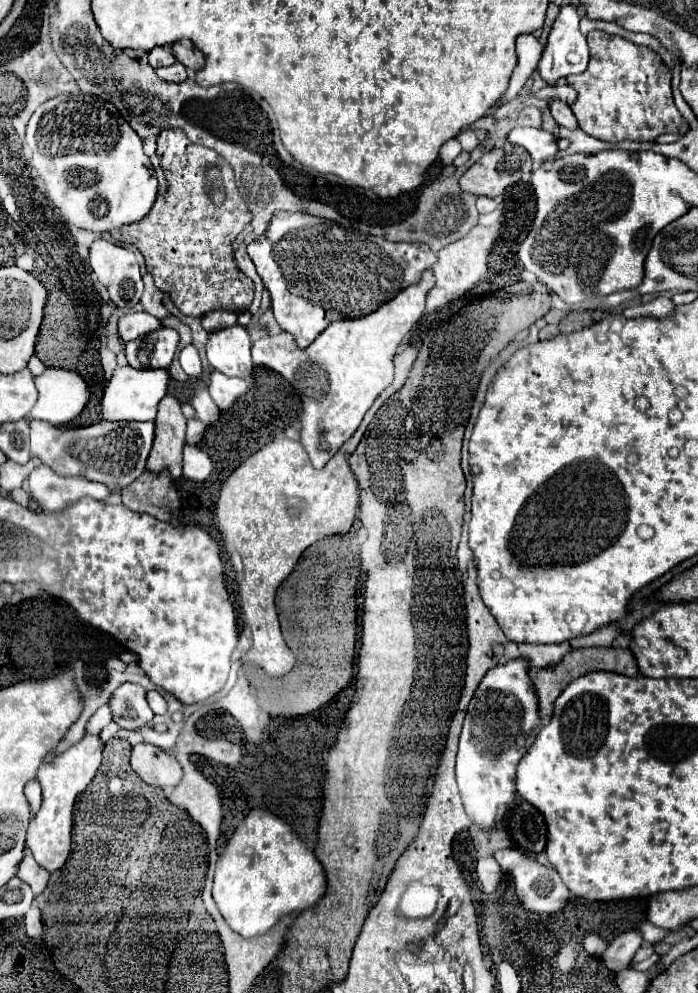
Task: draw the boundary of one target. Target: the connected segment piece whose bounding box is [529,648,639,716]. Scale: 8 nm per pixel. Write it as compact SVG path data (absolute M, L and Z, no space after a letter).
M579 648L569 652L555 668L531 668L529 670L529 678L533 682L535 694L539 698L539 714L541 716L551 716L553 714L553 704L557 700L557 696L565 690L567 684L571 684L575 678L587 674L587 672L597 672L597 670L605 670L605 672L617 672L623 676L637 676L639 668L637 662L631 654L631 650L623 650L623 648L605 648L605 650L597 650L597 648Z

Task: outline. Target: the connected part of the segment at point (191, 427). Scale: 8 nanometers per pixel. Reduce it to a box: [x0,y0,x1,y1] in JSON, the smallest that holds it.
[187,418,205,444]

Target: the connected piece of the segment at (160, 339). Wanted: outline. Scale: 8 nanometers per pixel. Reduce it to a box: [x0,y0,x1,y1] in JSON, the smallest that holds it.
[127,328,179,368]

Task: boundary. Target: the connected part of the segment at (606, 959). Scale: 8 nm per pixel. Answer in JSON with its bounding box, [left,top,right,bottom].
[601,930,643,972]

